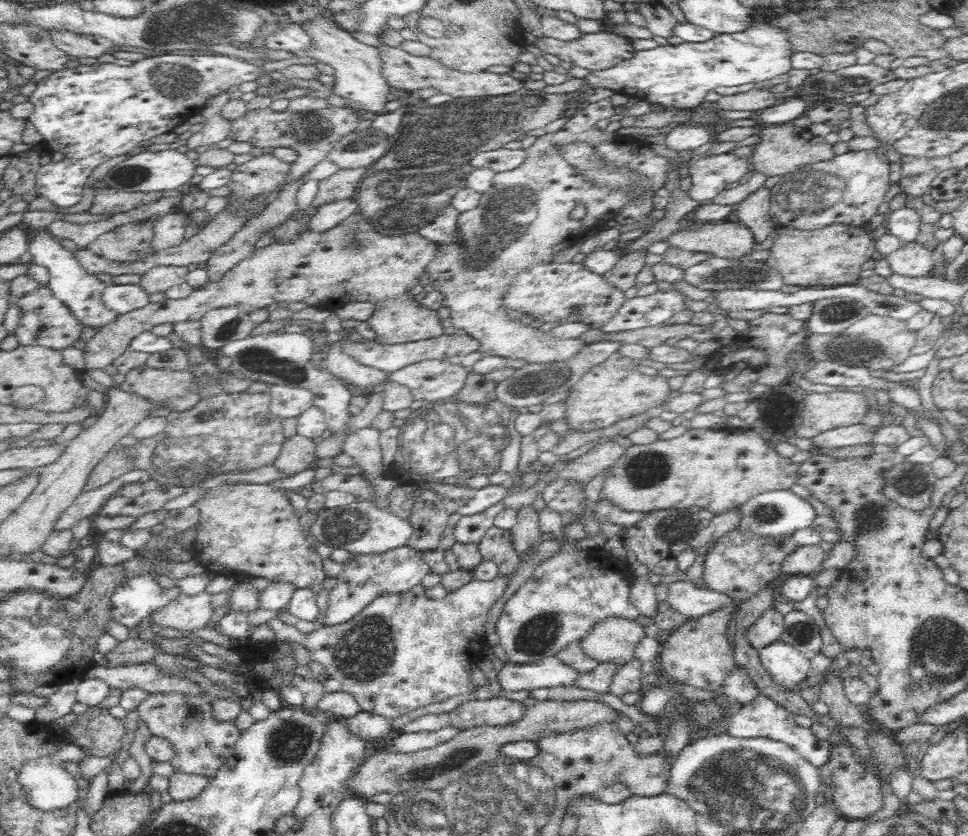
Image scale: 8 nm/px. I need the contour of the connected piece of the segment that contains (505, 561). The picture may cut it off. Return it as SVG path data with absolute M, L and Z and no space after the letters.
M494 526L477 544L483 560L496 563L499 576L514 574L521 563L517 552L512 548L511 538L510 531Z

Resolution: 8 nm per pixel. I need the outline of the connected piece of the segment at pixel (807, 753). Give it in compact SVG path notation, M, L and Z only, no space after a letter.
M758 695L752 702L744 705L739 712L729 717L727 734L735 738L766 738L779 741L796 750L802 759L817 768L824 767L832 753L831 744L820 741L808 728L802 728L795 722L795 716L788 709L780 706L775 700L764 695Z

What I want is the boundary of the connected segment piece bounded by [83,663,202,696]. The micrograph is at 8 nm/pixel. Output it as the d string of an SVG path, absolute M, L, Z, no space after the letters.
M93 663L84 673L84 678L99 678L110 689L130 690L139 688L148 694L176 692L184 696L202 694L202 690L182 676L164 676L154 664L128 664L120 667L103 667Z

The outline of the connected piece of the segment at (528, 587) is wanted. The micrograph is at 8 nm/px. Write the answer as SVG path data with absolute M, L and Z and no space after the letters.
M576 546L574 552L564 552L552 560L544 560L506 601L496 623L496 634L502 650L510 658L510 663L534 664L543 658L554 656L571 642L583 639L601 620L610 617L635 620L640 616L639 610L630 602L629 590L632 582L624 576L624 564L620 568L614 568L616 562L612 560L594 560L590 564L590 558L592 556L588 552Z

